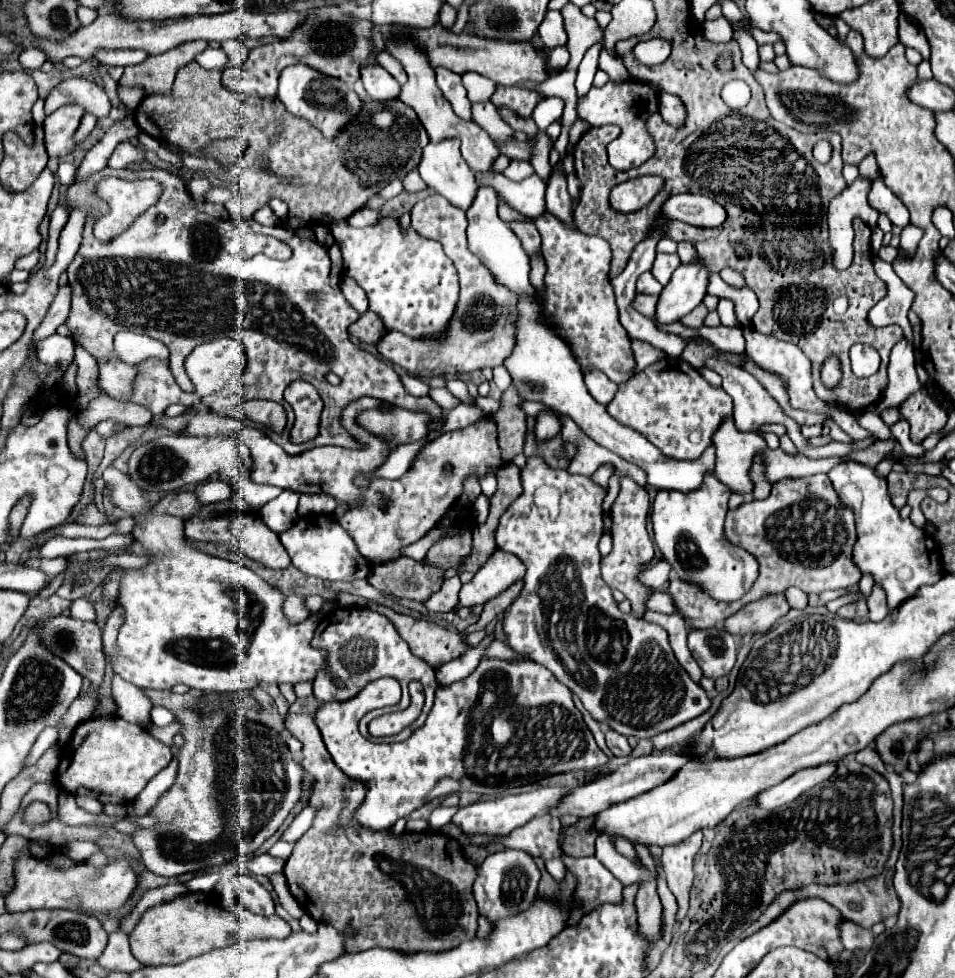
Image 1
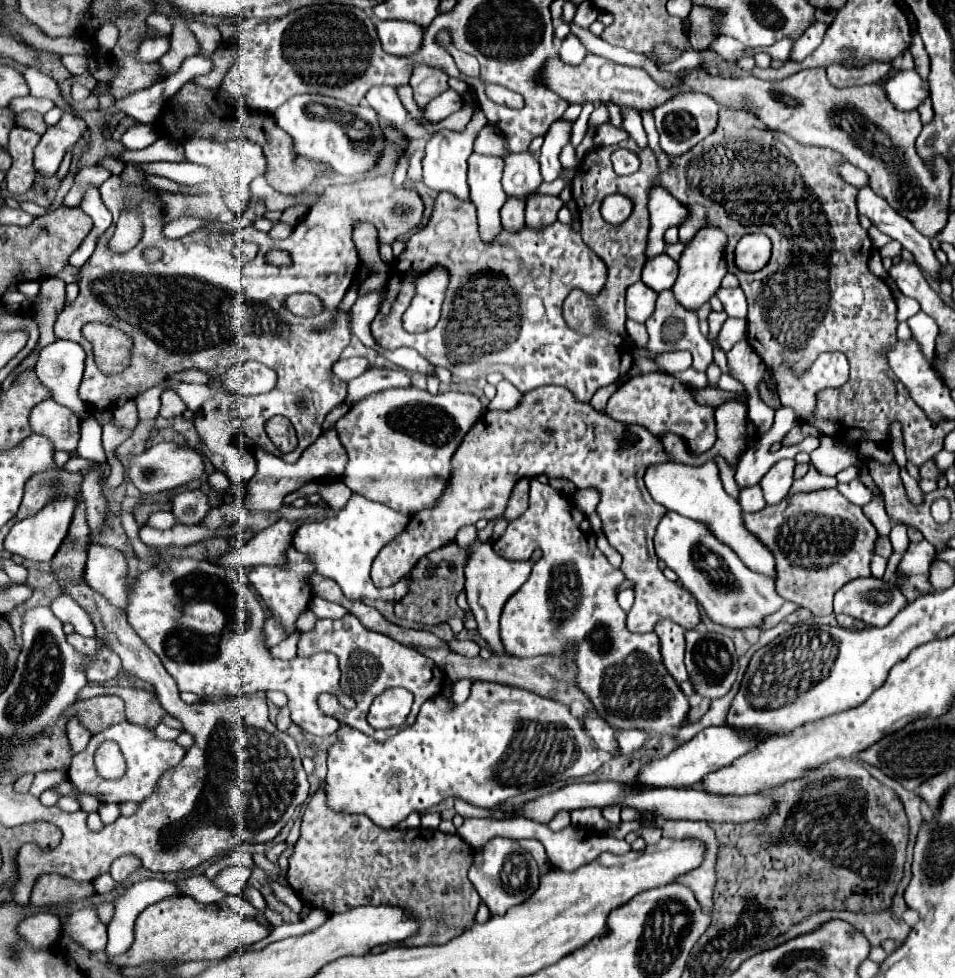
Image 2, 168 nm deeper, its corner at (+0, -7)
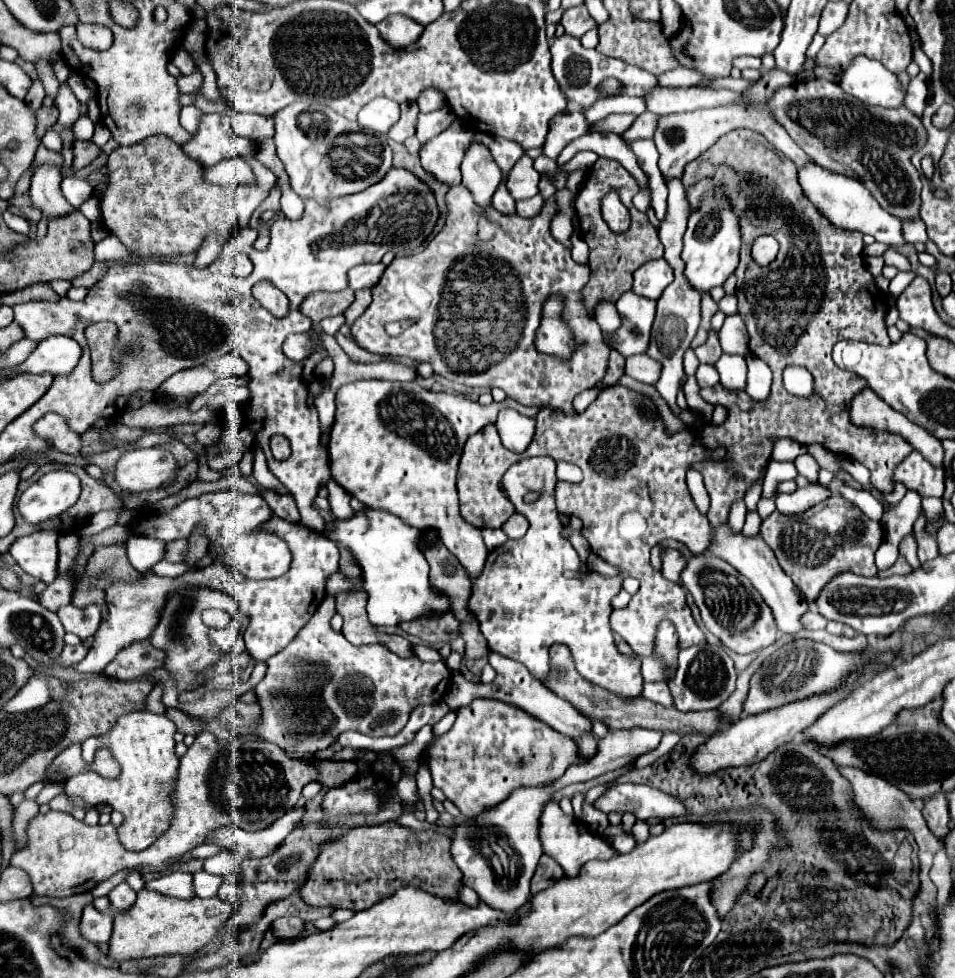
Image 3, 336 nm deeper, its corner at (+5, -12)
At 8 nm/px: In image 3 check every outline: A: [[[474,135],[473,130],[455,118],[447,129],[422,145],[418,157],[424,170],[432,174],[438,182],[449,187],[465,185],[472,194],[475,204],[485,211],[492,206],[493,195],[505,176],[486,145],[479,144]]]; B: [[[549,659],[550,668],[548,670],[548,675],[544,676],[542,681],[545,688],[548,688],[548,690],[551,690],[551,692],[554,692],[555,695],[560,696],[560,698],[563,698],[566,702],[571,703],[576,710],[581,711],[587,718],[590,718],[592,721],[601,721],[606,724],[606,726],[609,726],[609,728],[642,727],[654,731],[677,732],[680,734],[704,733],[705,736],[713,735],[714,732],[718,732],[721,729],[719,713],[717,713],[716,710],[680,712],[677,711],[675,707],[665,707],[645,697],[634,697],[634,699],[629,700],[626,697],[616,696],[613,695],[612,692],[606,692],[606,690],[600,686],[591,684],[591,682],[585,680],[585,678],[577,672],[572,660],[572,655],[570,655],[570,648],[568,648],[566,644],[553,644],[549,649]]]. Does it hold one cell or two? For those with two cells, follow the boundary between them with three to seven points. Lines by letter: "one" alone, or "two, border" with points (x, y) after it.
A: two, border (474, 137), (459, 165), (462, 184)
B: one

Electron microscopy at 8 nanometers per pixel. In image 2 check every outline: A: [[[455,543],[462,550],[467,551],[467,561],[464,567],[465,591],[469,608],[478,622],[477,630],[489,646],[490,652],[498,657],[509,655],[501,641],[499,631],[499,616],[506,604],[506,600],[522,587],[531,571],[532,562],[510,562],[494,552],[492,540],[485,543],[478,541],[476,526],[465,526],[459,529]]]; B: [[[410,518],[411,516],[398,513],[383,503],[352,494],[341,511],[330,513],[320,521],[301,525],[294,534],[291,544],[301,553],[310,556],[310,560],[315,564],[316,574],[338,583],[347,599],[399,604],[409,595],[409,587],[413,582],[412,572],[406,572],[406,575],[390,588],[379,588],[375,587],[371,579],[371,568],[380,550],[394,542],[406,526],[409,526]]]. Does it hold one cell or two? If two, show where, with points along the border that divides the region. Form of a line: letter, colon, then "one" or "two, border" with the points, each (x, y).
A: one
B: one

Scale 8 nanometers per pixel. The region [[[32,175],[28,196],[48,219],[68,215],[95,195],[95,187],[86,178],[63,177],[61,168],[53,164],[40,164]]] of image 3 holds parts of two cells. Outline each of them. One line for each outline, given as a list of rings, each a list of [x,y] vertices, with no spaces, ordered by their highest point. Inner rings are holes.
[[[40,164],[33,169],[28,192],[33,205],[48,219],[68,215],[73,207],[62,195],[60,184],[63,179],[61,168],[53,164]]]
[[[76,175],[63,177],[60,188],[63,197],[73,209],[78,209],[81,204],[95,195],[95,187],[86,178]]]

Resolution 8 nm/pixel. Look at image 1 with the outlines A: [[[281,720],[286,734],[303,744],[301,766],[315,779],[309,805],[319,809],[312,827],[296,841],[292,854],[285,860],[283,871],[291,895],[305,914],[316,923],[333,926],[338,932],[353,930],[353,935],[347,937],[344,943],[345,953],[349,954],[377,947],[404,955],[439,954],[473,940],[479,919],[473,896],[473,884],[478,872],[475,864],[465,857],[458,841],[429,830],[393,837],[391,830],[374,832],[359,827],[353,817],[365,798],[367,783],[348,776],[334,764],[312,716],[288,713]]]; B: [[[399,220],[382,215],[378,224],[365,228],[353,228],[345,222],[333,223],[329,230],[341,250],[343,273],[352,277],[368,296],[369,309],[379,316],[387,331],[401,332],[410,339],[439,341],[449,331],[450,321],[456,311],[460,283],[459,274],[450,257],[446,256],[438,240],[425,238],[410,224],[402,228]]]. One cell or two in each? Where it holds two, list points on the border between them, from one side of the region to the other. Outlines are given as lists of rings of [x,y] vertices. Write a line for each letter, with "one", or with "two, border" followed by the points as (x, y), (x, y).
A: one
B: one

